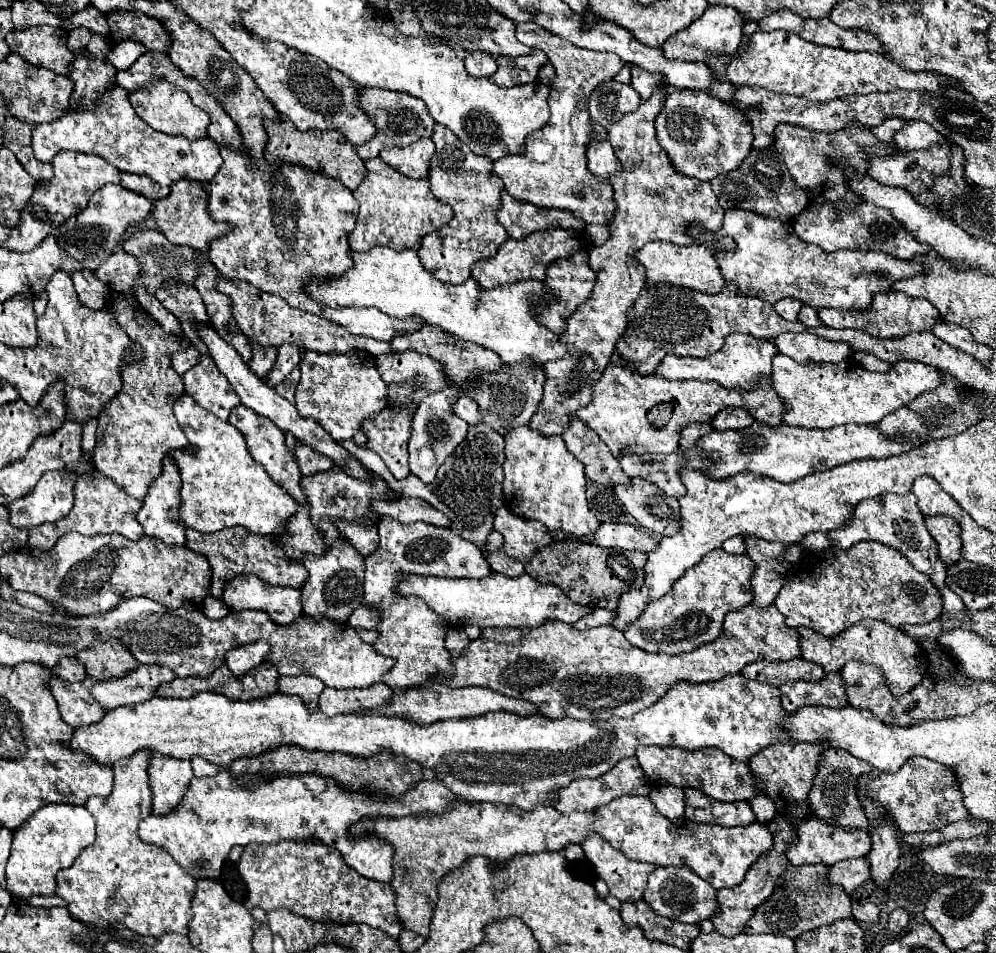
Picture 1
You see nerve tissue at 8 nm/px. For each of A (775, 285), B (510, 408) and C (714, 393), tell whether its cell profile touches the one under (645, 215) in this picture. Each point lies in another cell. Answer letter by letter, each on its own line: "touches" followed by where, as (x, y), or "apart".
A: touches (702, 227)
B: touches (542, 394)
C: touches (593, 388)

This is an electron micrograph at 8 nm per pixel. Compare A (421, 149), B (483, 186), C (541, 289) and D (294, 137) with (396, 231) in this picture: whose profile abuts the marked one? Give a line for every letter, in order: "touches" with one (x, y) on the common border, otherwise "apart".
A: touches (400, 171)
B: touches (441, 201)
C: touches (384, 246)
D: touches (364, 177)

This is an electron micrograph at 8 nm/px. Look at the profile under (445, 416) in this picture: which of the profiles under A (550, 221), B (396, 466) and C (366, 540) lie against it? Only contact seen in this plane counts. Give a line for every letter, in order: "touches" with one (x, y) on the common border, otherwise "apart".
A: apart
B: touches (409, 438)
C: apart

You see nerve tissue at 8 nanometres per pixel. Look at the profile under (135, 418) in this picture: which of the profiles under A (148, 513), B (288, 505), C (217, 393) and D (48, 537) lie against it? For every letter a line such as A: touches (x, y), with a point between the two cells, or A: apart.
A: touches (157, 476)
B: touches (179, 427)
C: touches (183, 384)
D: touches (117, 484)

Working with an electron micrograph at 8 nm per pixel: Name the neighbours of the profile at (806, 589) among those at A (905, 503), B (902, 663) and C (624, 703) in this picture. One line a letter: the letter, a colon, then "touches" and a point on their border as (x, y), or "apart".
A: touches (900, 552)
B: touches (849, 626)
C: touches (784, 616)

